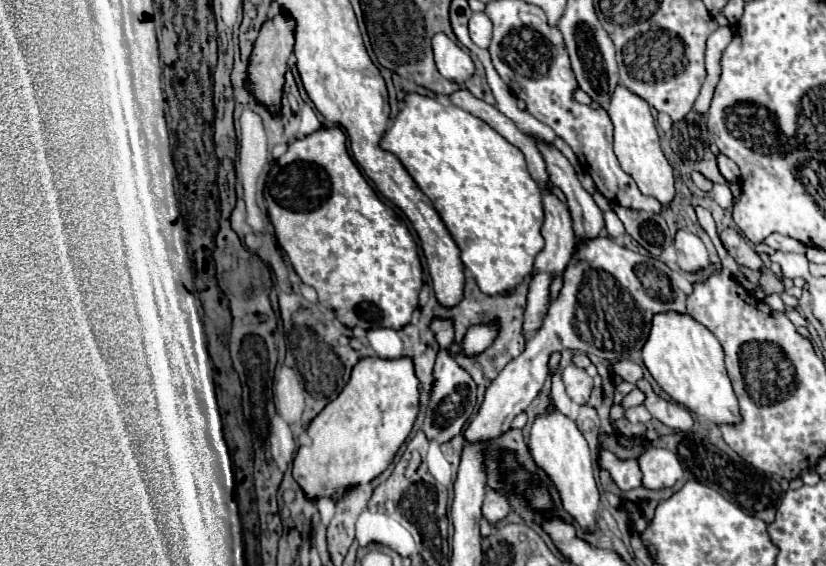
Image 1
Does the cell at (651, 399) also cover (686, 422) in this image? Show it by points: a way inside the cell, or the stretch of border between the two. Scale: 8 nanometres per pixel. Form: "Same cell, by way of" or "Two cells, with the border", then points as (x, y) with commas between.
Same cell, by way of (668, 421)

